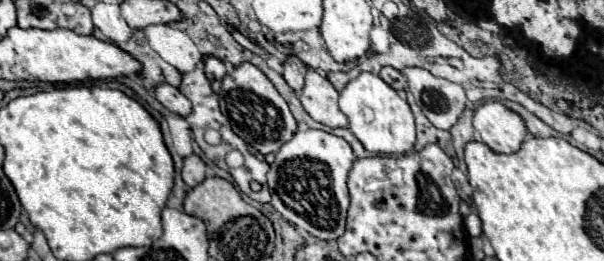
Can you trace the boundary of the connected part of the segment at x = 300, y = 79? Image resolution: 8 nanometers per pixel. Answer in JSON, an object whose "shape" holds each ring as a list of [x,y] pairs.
{"shape":[[[288,55],[284,61],[284,79],[286,83],[298,93],[304,85],[304,75],[306,75],[306,65],[296,57],[296,55]]]}

